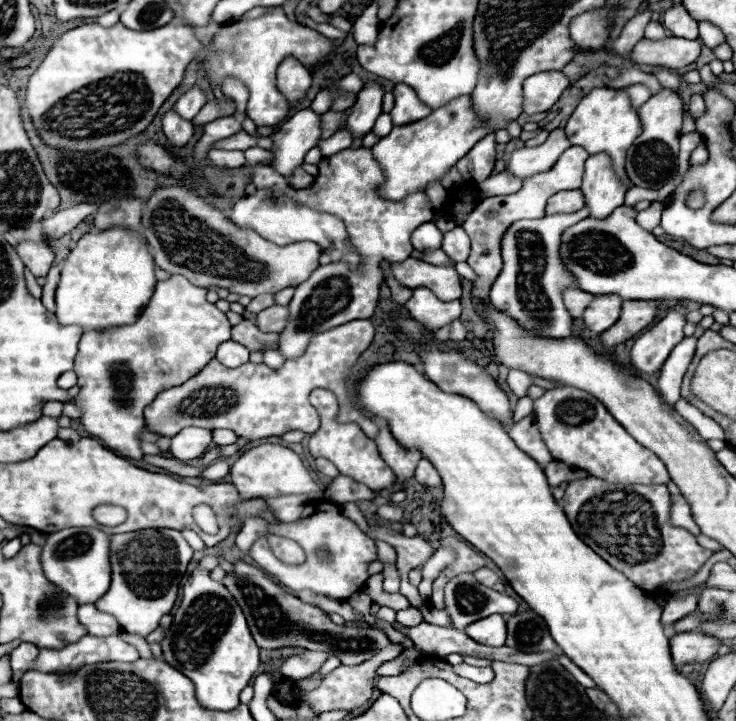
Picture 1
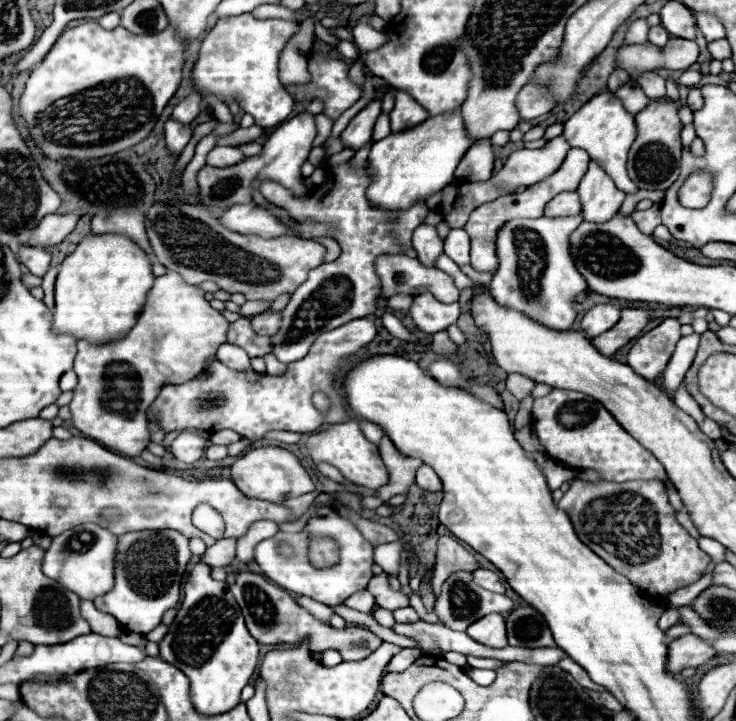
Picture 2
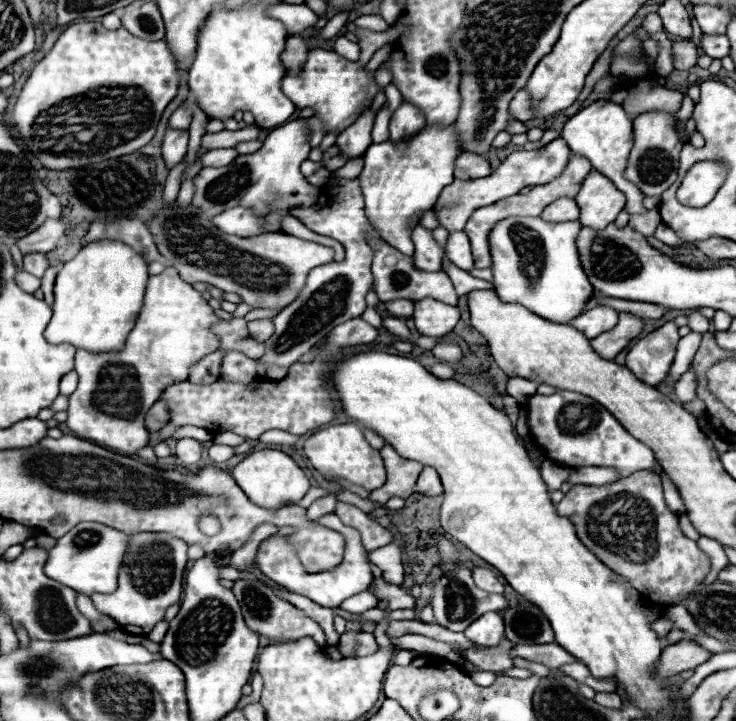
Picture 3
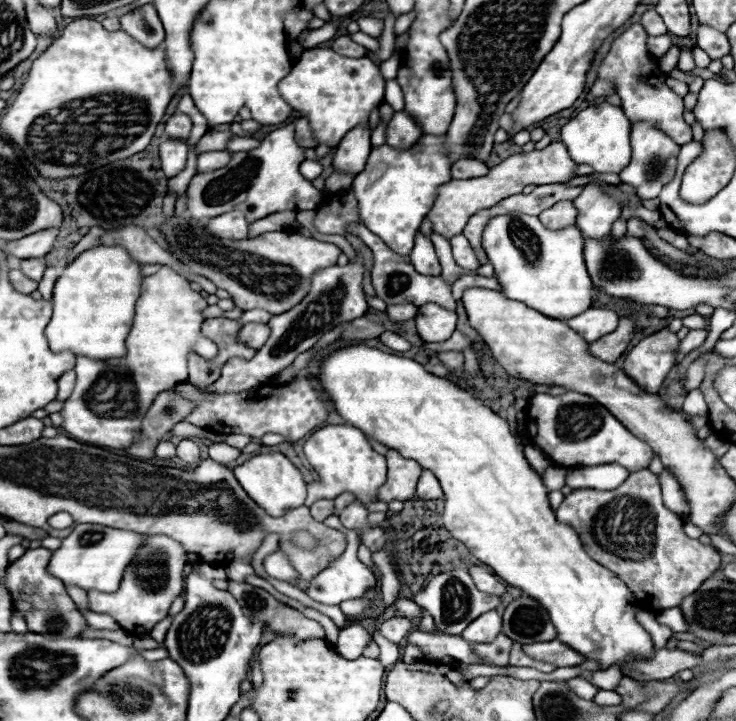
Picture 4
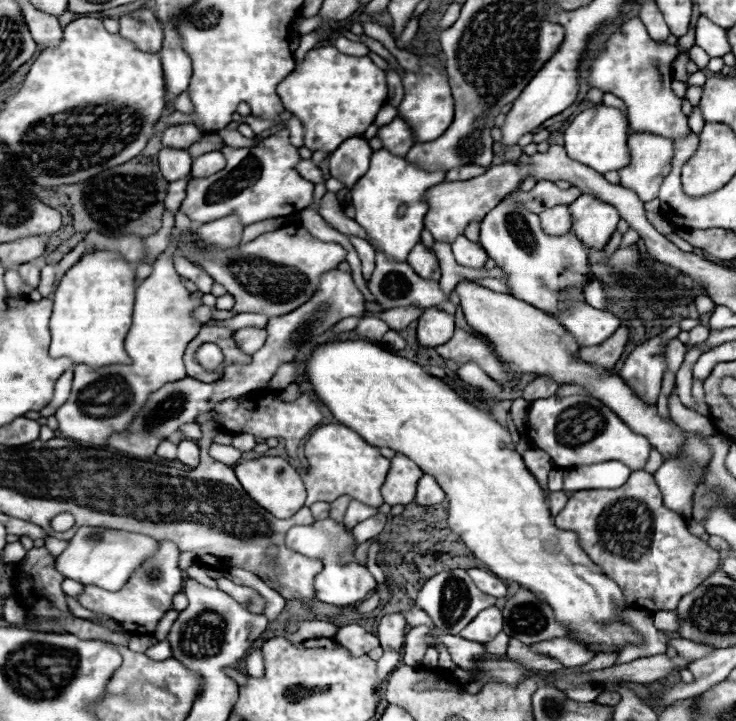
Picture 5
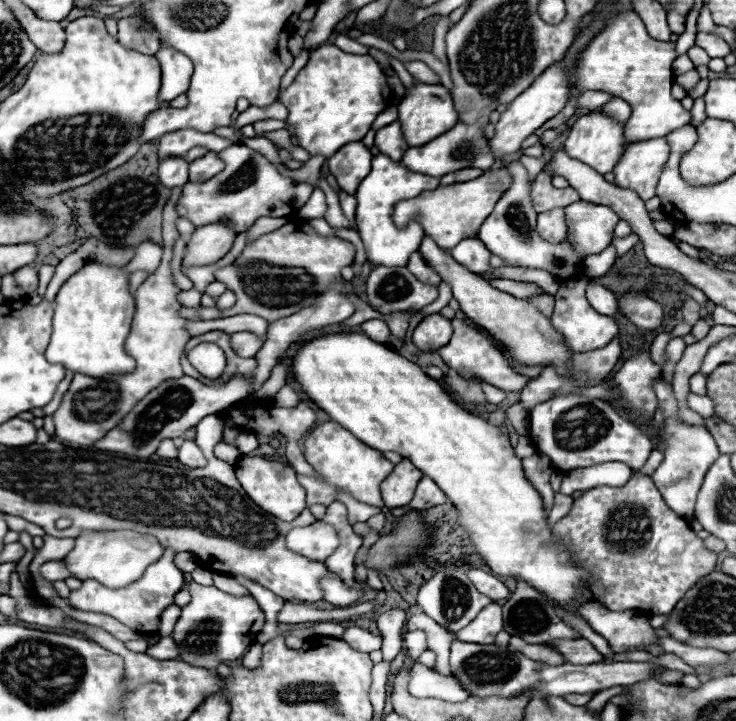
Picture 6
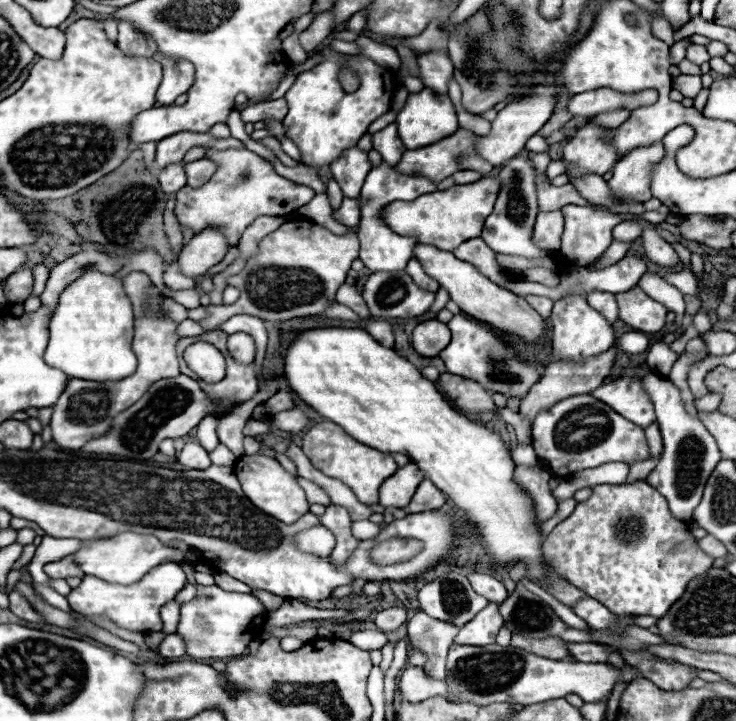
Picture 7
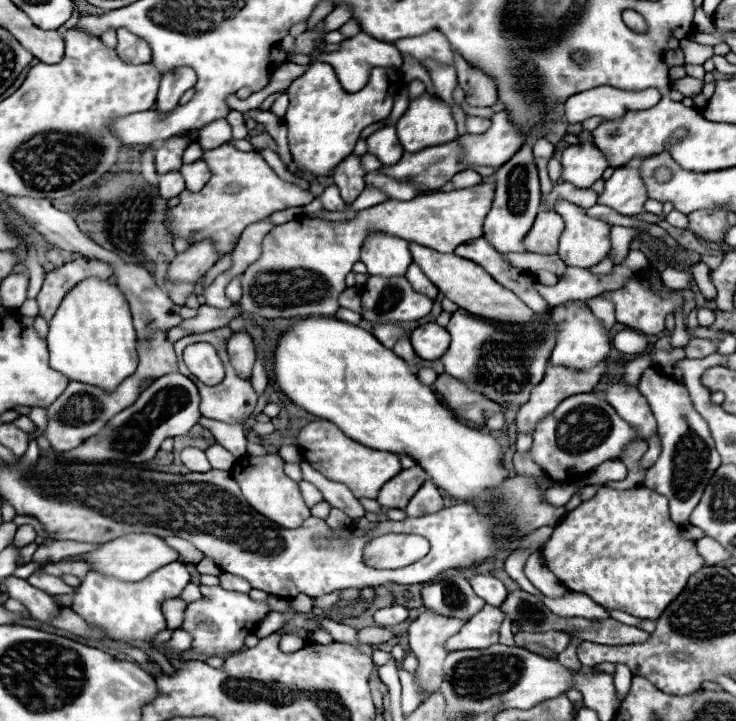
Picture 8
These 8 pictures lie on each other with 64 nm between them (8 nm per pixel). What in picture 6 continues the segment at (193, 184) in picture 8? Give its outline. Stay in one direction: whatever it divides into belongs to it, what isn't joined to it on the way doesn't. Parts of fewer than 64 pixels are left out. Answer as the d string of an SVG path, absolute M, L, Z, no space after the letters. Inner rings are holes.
M208 152L206 156L190 162L190 182L206 182L208 178L216 176L220 170L224 170L224 162L218 160L214 152Z

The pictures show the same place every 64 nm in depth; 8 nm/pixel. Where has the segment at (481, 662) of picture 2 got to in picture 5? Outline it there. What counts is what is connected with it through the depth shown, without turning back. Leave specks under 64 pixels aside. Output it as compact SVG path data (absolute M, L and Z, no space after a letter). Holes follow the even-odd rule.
M500 632L500 634L498 634L490 644L486 644L486 646L488 646L488 650L490 650L492 654L500 654L500 656L502 656L502 654L506 654L508 640L510 640L510 638L508 638L504 632Z

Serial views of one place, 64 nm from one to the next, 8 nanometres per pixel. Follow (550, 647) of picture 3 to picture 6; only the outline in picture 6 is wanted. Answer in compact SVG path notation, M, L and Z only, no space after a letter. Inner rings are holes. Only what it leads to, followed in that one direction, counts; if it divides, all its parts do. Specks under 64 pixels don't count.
M580 638L580 640L554 640L550 644L556 646L564 654L566 662L570 662L570 664L592 664L592 662L604 660L604 656L584 638Z

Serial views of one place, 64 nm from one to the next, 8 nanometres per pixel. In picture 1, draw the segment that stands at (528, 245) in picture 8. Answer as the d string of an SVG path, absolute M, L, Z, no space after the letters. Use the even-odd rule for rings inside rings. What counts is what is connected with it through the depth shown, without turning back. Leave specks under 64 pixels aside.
M564 190L554 194L548 200L546 206L546 214L570 214L570 212L578 212L580 208L584 208L584 198L580 190Z

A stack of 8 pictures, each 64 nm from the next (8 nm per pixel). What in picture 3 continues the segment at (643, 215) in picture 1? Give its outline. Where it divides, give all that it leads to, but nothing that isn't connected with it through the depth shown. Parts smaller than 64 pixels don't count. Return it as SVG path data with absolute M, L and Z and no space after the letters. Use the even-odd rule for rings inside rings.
M650 210L648 214L644 216L630 216L630 222L628 222L636 232L644 234L644 236L652 236L656 226L660 224L660 216L658 216L658 210Z

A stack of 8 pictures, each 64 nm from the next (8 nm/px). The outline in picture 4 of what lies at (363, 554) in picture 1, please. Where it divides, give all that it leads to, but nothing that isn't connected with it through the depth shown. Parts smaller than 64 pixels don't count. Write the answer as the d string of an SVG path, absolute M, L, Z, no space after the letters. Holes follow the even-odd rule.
M330 516L324 520L324 524L328 528L334 528L334 530L340 530L346 538L346 550L342 552L342 556L338 556L336 560L330 562L330 566L316 574L310 582L310 590L308 590L308 596L322 602L322 604L342 604L346 600L356 600L356 598L362 598L370 588L376 586L376 576L372 574L372 570L368 566L364 566L360 560L358 560L358 546L360 546L360 538L358 538L358 532L356 530L348 530L340 524L338 516ZM278 550L278 552L270 554L268 558L264 558L264 568L272 578L286 580L286 582L294 582L296 580L296 572L288 564L288 558L282 554L282 550Z

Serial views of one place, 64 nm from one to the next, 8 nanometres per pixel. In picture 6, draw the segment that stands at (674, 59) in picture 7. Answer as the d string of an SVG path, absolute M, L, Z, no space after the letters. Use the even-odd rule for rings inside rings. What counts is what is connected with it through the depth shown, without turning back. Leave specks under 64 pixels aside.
M693 7L687 16L685 31L679 36L675 43L675 49L678 56L687 53L687 51L695 45L698 16L698 9Z

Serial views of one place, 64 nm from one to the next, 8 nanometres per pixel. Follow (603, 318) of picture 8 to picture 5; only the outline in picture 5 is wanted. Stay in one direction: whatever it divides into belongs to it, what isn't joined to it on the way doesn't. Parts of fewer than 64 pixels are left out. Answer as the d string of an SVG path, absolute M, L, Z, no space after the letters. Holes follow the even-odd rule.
M590 280L588 286L584 286L584 296L586 302L598 310L606 310L608 308L608 298L604 292L604 286L598 280Z

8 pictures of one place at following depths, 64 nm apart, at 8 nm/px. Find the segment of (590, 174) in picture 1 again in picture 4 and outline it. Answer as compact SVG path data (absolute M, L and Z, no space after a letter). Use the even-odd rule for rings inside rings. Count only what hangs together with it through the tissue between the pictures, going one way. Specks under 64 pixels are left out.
M586 184L582 194L574 200L574 206L578 210L576 226L584 238L606 238L612 224L620 218L620 204L600 192L596 184Z

